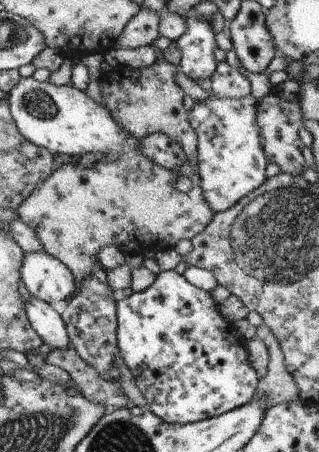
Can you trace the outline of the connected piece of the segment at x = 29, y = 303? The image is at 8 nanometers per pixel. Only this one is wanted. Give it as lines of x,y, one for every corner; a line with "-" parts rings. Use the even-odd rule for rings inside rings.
30,296
27,301
23,301
23,312
43,344
47,344
52,350
61,350
69,344
61,315
48,303

